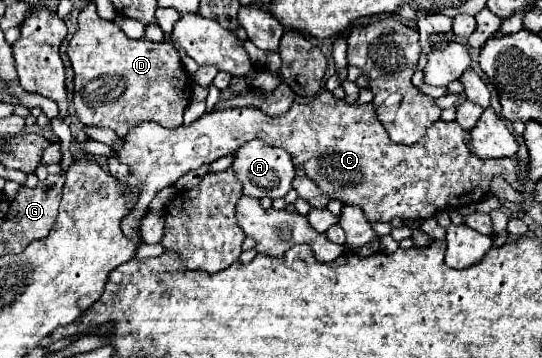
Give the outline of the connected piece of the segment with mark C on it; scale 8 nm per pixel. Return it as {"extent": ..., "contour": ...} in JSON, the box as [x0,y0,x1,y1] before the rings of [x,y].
{"extent":[107,91,523,239],"contour":[[[321,91],[311,103],[293,103],[289,111],[279,117],[271,117],[255,107],[243,107],[211,111],[191,125],[177,129],[143,123],[123,137],[123,145],[113,147],[115,155],[107,159],[107,165],[113,177],[141,191],[135,211],[123,221],[123,231],[131,239],[139,239],[137,223],[157,191],[175,185],[175,181],[191,169],[235,153],[243,143],[253,139],[285,149],[293,157],[293,163],[301,165],[321,191],[345,205],[361,207],[371,223],[389,223],[393,217],[421,221],[447,207],[481,201],[489,193],[493,175],[501,175],[513,189],[523,187],[515,159],[479,159],[471,155],[471,151],[467,151],[467,135],[457,121],[445,123],[439,119],[415,145],[397,145],[387,137],[371,103],[349,105],[335,99],[331,91]]]}

